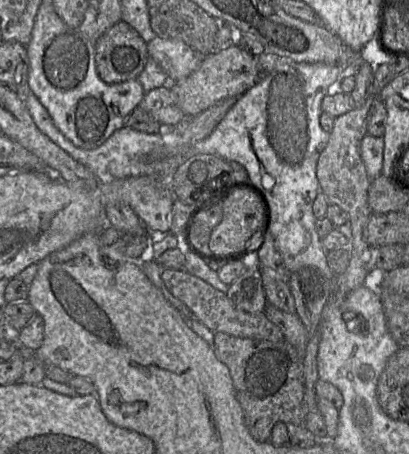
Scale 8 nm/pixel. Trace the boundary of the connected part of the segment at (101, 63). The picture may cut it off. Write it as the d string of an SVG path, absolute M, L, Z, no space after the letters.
M128 23L114 24L94 42L100 79L108 84L137 80L149 57L147 44Z

